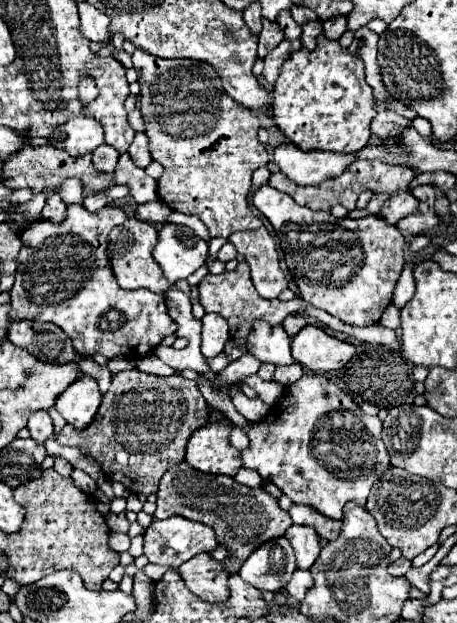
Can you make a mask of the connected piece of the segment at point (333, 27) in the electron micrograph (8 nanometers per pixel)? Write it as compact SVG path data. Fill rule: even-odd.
M335 16L323 22L323 36L329 40L339 40L339 36L345 32L347 18L345 16Z

